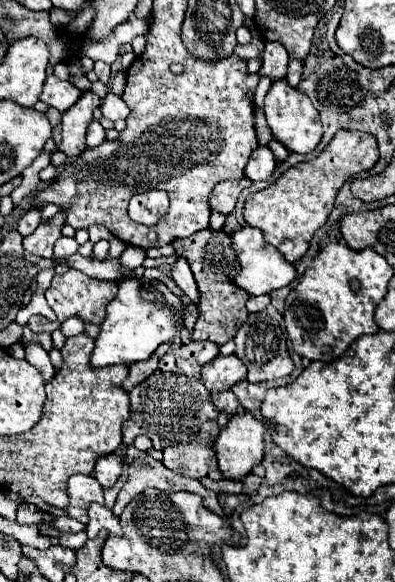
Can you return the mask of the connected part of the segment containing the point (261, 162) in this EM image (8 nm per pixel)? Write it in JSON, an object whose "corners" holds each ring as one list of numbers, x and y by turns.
{"corners":[[258,146,252,152,244,174,250,180,266,180,266,178,270,178,274,168,276,168,276,158,274,158,272,150,268,146]]}

